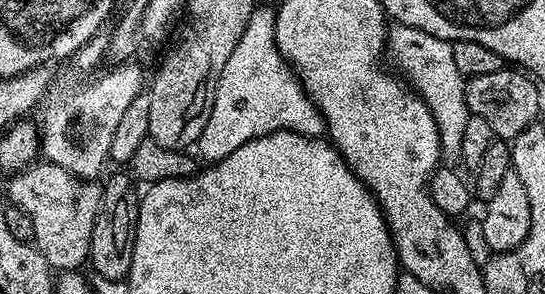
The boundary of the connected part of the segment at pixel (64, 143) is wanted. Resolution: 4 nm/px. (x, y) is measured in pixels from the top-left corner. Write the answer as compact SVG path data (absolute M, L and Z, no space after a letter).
M120 62L105 76L96 76L85 84L57 83L49 91L38 124L40 151L47 163L57 164L81 178L96 178L104 163L109 163L110 142L114 142L114 130L118 130L118 122L122 122L122 114L126 114L130 102L142 94L140 72L134 65Z

